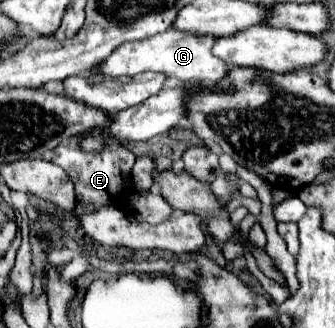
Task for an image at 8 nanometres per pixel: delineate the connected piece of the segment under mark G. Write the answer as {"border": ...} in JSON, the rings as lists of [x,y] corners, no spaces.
{"border":[[[171,30],[161,32],[161,36],[149,36],[149,40],[137,40],[129,44],[121,44],[121,48],[115,48],[105,62],[97,66],[99,74],[103,76],[135,76],[139,72],[161,72],[167,78],[175,78],[181,82],[205,82],[205,84],[215,84],[221,80],[229,68],[223,64],[223,60],[215,58],[211,54],[215,38],[211,36],[189,36],[185,32]]]}

